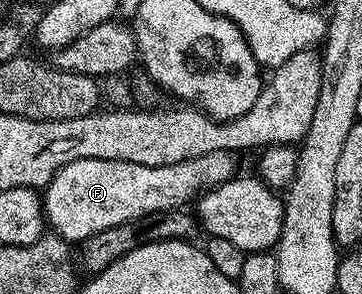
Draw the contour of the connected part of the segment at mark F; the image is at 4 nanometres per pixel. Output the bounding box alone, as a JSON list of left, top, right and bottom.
[43,151,237,245]

